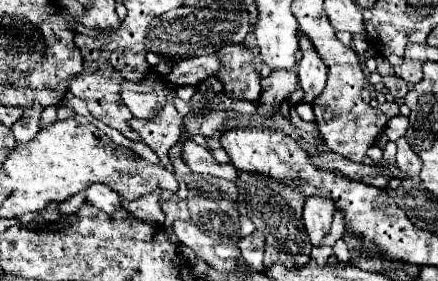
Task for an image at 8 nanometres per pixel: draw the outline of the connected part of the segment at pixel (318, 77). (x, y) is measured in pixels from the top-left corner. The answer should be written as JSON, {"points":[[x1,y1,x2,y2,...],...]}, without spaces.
{"points":[[305,33,299,35,299,49,303,53,303,59,297,67,297,75,299,75,301,89,305,93,305,97,301,101,313,103,313,99,323,91,323,85,327,81,327,65,319,57,311,39,305,37]]}

